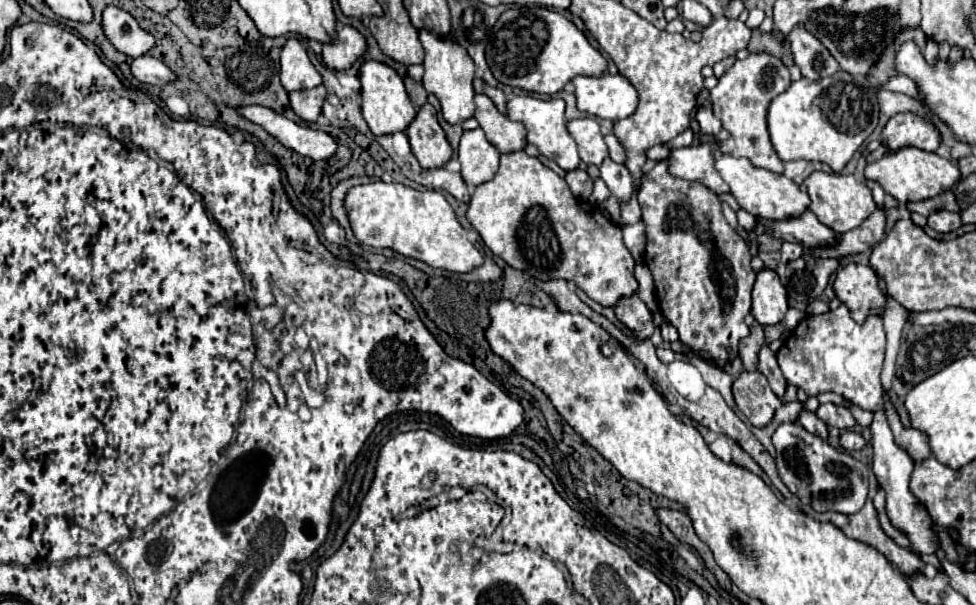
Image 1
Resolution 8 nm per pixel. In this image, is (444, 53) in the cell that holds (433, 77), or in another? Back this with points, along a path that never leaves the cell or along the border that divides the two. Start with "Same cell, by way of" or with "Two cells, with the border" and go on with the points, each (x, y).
Same cell, by way of (434, 76)

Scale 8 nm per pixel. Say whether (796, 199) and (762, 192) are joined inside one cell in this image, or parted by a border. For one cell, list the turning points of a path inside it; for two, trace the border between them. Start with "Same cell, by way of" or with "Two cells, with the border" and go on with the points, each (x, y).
Same cell, by way of (781, 202)

